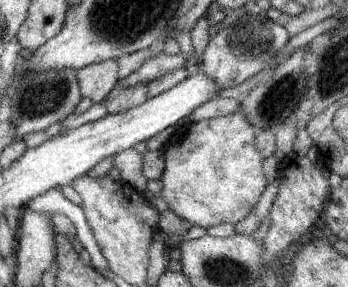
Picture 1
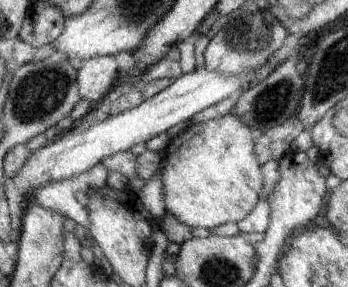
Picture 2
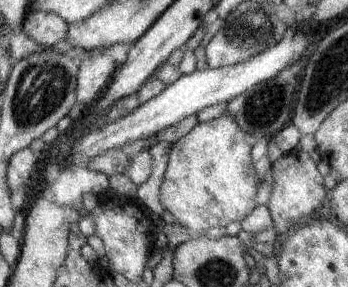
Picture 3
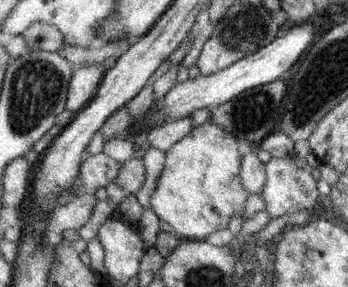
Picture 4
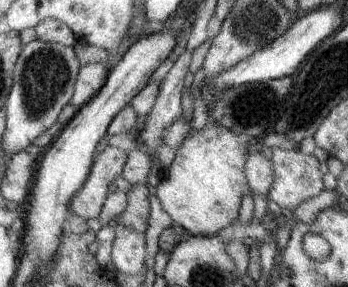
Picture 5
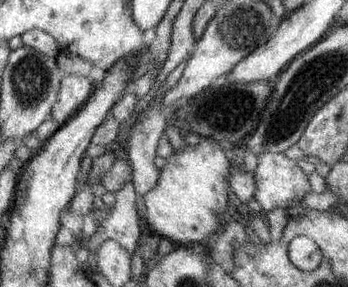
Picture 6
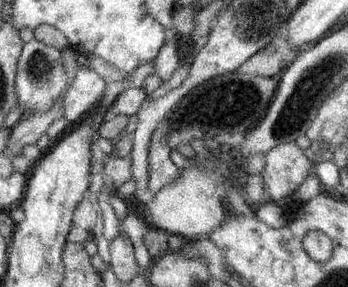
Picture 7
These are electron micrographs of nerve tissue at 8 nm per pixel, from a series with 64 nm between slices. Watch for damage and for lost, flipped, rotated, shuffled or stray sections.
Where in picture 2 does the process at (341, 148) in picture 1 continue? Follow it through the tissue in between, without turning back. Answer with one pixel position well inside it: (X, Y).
(342, 155)

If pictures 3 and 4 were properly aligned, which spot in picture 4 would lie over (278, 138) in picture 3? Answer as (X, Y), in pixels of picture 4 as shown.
(271, 142)

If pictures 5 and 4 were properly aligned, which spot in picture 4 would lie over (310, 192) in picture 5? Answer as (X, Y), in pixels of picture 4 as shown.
(304, 196)

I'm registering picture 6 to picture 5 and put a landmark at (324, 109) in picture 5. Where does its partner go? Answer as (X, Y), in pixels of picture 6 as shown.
(307, 115)

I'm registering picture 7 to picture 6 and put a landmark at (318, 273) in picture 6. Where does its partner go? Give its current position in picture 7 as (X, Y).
(328, 266)

